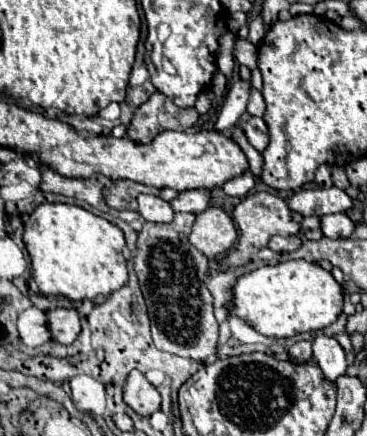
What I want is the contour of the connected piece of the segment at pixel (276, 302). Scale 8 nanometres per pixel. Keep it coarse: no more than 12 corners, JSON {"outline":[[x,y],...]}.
{"outline":[[265,265],[233,287],[265,337],[323,329],[343,309],[331,271]]}

